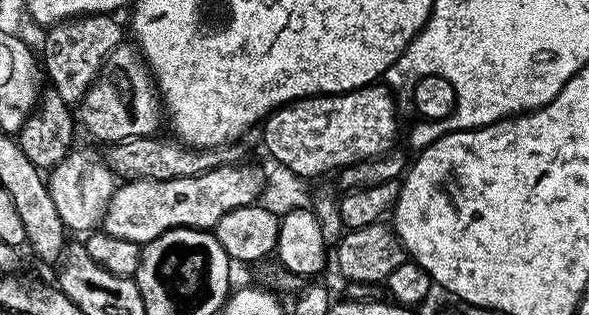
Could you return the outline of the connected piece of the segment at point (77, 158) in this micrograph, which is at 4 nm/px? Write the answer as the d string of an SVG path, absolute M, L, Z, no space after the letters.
M80 148L74 149L59 165L48 171L47 181L51 200L55 200L55 209L59 212L66 231L69 232L73 232L73 230L96 231L102 225L111 196L116 192L119 185L118 179L110 170L108 162L100 153L96 154L93 150L80 150Z

